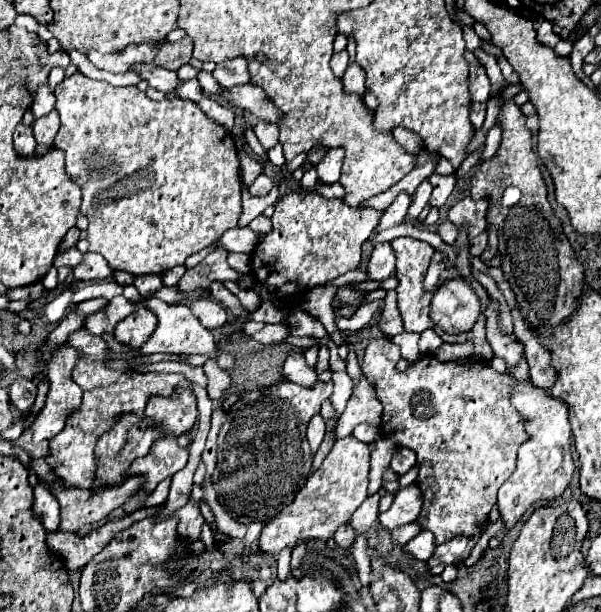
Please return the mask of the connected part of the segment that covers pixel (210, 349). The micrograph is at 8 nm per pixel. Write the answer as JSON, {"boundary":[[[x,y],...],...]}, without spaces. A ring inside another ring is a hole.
{"boundary":[[[151,297],[145,302],[146,307],[158,317],[158,335],[152,335],[150,343],[144,345],[142,353],[172,353],[172,355],[210,355],[212,359],[218,361],[218,365],[222,369],[230,369],[234,365],[234,357],[228,353],[222,353],[212,337],[212,333],[200,325],[198,317],[194,317],[194,313],[184,307],[184,305],[168,305],[156,297]]]}

